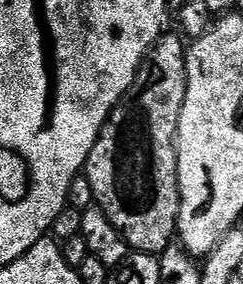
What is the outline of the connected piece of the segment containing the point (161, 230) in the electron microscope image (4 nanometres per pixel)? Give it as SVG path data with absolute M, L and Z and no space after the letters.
M161 35L156 46L148 52L130 94L100 130L86 164L86 176L93 187L95 206L104 211L133 252L146 255L159 256L166 248L173 246L178 235L176 222L180 216L180 181L176 164L176 134L188 88L188 52L185 40L177 35Z

